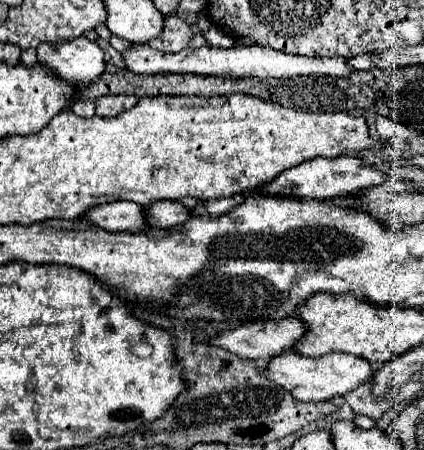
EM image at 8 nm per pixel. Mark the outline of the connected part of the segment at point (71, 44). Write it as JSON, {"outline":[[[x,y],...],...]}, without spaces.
{"outline":[[[86,36],[62,40],[56,46],[42,42],[36,50],[38,62],[68,82],[90,84],[96,80],[96,74],[104,72],[104,52]]]}

